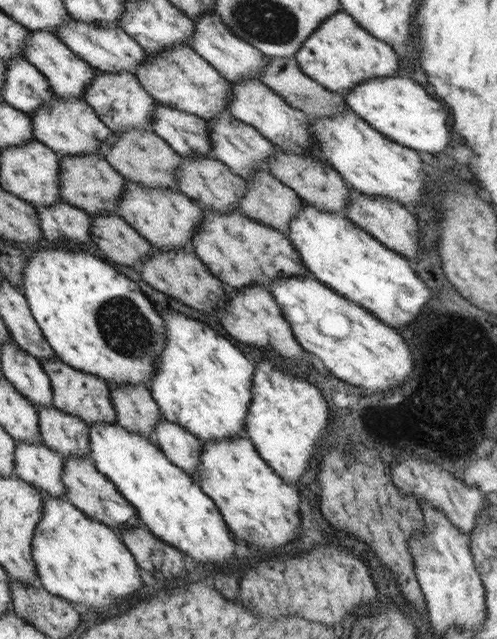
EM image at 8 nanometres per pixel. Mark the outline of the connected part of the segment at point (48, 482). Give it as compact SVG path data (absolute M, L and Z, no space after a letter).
M18 441L16 454L17 476L37 486L46 497L68 494L64 481L66 457L45 442L29 444Z

